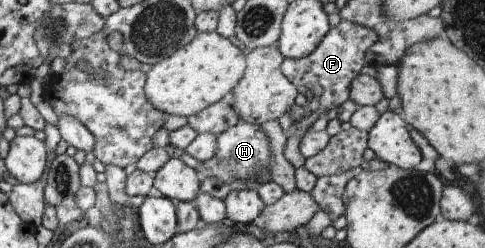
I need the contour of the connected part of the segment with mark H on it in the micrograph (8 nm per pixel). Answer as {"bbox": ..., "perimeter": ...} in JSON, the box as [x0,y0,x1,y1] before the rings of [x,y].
{"bbox":[195,122,269,183],"perimeter":[[[239,122],[216,136],[217,146],[215,156],[203,161],[195,169],[202,181],[205,177],[215,177],[217,180],[228,183],[233,179],[254,181],[260,177],[263,169],[269,169],[269,140],[261,127],[255,123]]]}

